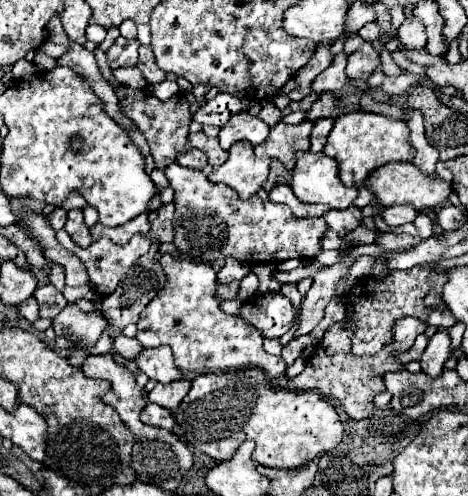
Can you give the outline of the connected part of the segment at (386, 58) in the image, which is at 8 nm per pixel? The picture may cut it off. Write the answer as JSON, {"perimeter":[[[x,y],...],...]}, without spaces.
{"perimeter":[[[380,39],[373,41],[372,46],[379,52],[382,70],[387,76],[399,76],[404,72],[404,70],[401,70],[401,68],[395,64],[391,53],[389,51],[386,51],[387,49],[381,46]]]}

